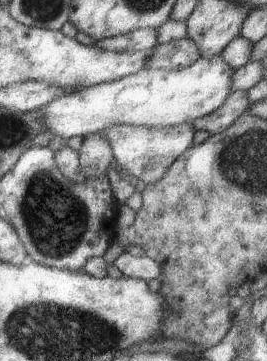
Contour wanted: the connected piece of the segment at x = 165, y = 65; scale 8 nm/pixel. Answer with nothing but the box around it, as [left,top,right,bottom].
[146,37,201,70]

